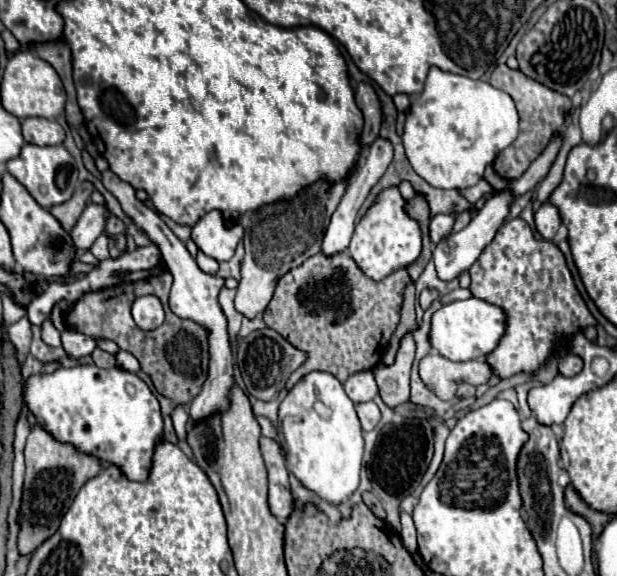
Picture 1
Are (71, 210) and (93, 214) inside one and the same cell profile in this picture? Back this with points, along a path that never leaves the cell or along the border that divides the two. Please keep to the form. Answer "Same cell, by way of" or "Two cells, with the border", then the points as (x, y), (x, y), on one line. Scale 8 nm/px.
Two cells, with the border (70, 232), (77, 225), (77, 222), (79, 221), (79, 218), (81, 217), (81, 214), (83, 213), (85, 206), (87, 206), (87, 204), (91, 201)

